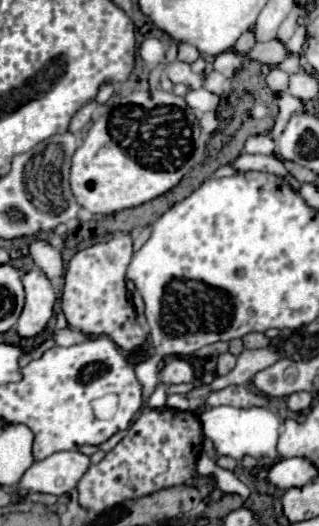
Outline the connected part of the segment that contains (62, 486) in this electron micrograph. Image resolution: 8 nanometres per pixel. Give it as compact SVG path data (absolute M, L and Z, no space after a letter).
M56 452L46 460L34 462L16 490L32 490L62 496L70 492L90 466L90 456L82 452Z

